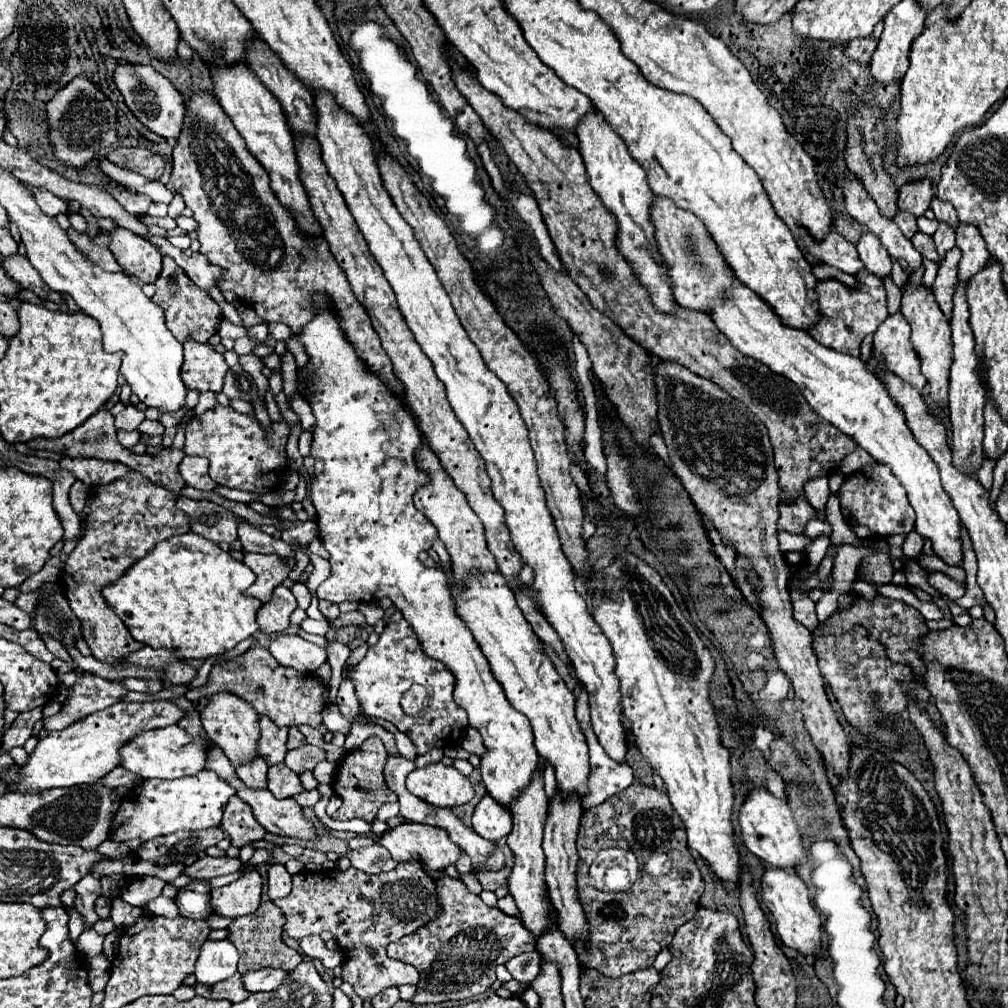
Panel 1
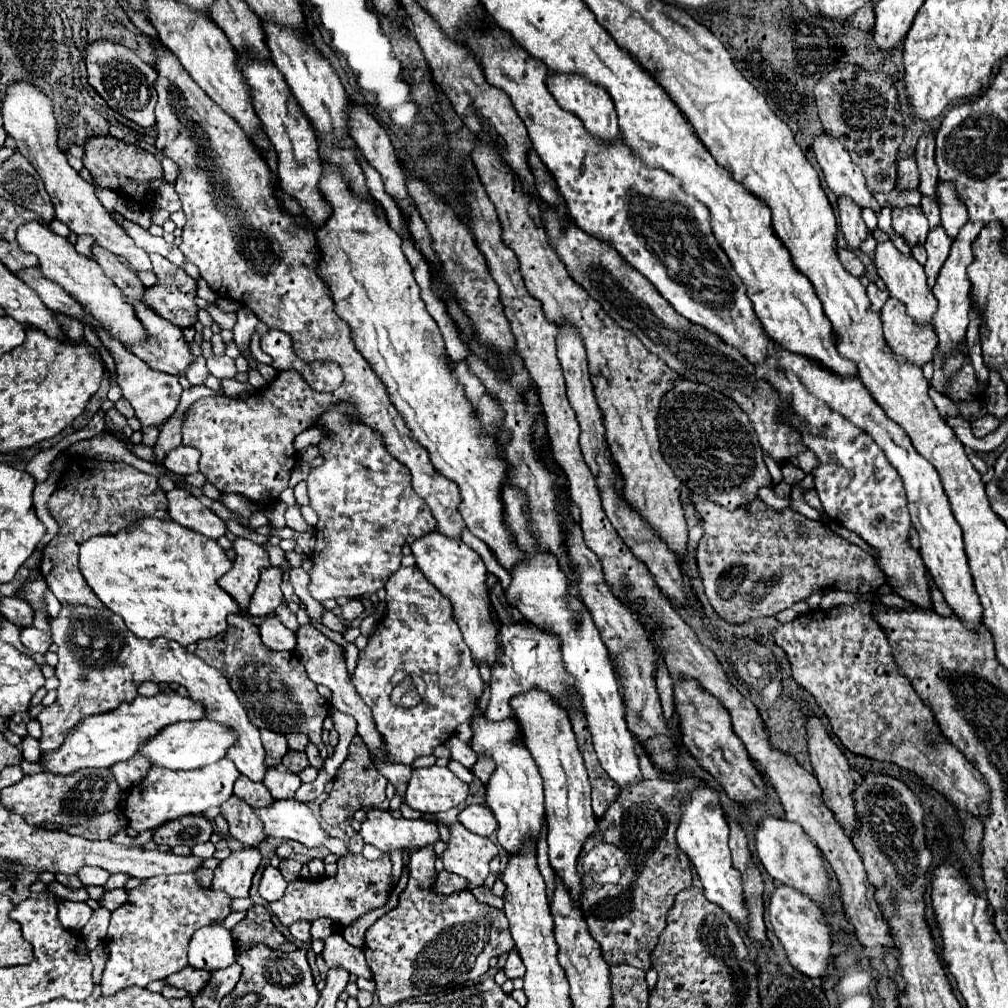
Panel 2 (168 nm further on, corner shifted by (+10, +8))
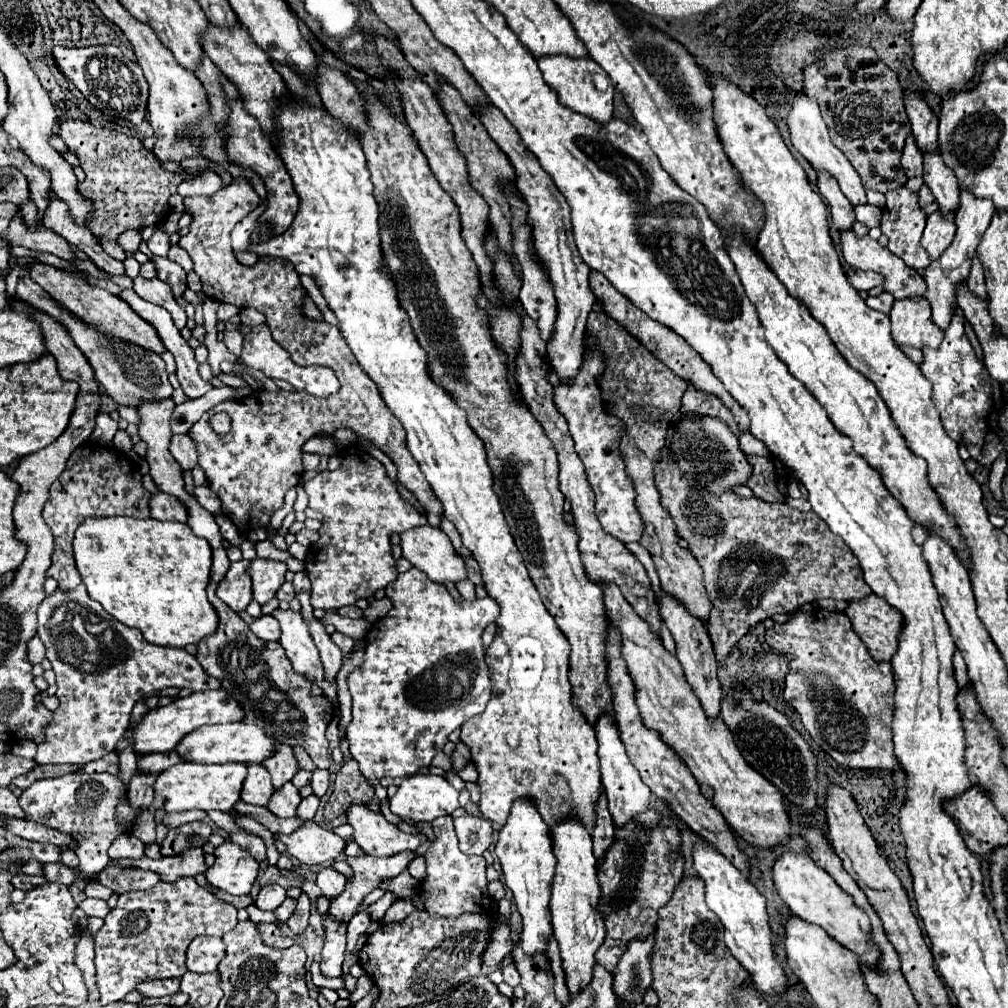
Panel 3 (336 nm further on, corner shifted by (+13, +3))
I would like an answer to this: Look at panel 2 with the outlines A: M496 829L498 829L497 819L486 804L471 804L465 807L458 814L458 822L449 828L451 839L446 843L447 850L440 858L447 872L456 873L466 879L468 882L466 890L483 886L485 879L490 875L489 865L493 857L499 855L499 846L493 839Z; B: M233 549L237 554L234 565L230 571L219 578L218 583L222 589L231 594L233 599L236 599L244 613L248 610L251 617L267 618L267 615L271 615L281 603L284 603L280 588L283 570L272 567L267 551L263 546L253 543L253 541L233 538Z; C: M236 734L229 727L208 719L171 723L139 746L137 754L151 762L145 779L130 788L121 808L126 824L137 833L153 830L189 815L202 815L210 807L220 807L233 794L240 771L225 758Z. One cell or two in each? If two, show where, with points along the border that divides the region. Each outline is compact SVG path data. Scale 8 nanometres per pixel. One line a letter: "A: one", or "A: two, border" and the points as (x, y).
A: two, border (458, 822), (472, 832), (492, 837)
B: two, border (270, 566), (267, 566), (259, 573), (258, 583), (247, 605), (248, 609)
C: two, border (224, 758), (218, 758), (214, 762), (198, 768), (174, 770), (158, 765), (152, 766)

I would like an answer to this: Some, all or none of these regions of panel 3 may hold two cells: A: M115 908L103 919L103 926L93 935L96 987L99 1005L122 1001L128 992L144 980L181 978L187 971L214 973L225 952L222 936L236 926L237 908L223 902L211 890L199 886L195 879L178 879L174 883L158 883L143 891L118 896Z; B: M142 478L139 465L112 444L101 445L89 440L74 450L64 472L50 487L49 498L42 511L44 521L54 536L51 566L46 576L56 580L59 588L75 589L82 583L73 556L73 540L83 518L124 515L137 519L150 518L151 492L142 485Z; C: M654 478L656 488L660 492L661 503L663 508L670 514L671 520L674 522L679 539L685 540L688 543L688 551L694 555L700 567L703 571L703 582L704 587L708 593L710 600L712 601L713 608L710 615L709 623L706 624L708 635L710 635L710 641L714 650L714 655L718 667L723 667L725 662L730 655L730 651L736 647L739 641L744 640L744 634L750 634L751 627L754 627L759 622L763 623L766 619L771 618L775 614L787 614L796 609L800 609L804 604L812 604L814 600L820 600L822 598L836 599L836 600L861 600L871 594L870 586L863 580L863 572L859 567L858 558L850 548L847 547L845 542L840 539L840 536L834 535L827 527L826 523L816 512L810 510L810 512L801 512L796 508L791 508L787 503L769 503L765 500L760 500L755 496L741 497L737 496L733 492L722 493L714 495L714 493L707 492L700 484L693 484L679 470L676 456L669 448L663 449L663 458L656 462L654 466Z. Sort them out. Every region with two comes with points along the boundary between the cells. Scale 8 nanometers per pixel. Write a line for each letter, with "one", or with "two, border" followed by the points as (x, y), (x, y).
A: two, border (220, 937), (207, 934), (198, 935), (185, 950), (184, 963), (187, 970)
B: one
C: one

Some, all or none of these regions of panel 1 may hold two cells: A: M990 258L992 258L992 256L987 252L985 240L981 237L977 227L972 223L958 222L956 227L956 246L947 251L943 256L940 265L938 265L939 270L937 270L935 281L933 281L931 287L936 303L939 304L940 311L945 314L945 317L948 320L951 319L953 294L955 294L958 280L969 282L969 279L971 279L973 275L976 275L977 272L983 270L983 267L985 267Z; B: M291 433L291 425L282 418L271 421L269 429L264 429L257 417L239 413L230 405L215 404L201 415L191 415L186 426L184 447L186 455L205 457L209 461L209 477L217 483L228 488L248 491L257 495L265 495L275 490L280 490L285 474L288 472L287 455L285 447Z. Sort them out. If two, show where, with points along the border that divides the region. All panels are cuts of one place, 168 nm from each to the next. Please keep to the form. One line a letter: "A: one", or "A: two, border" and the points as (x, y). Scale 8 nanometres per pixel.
A: two, border (956, 245), (961, 254), (957, 264), (958, 279)
B: one

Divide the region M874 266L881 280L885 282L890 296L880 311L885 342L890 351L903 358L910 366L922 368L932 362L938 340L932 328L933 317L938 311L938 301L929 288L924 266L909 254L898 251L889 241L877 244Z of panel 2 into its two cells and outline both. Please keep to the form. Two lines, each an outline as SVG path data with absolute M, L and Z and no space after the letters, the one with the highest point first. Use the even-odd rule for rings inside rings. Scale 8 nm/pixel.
M891 240L877 244L876 259L873 261L879 277L887 286L890 297L898 299L905 305L909 318L919 325L932 324L933 317L938 311L938 301L933 295L932 288L928 286L924 266L912 255L898 251Z
M890 296L880 311L880 319L885 342L887 342L893 354L897 355L898 358L903 358L910 366L922 368L926 363L932 362L933 352L936 351L938 344L932 324L919 325L914 323L913 319L907 315L905 305Z

